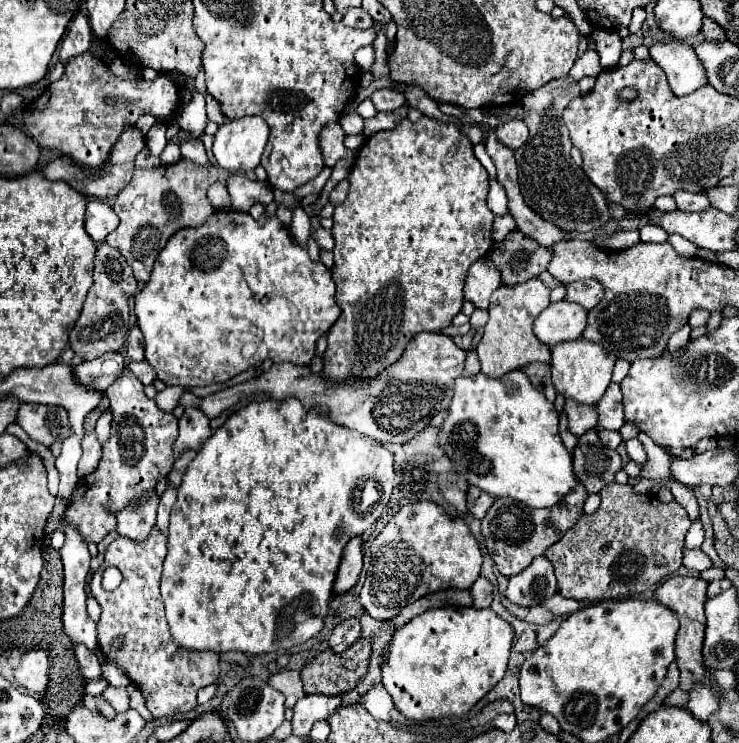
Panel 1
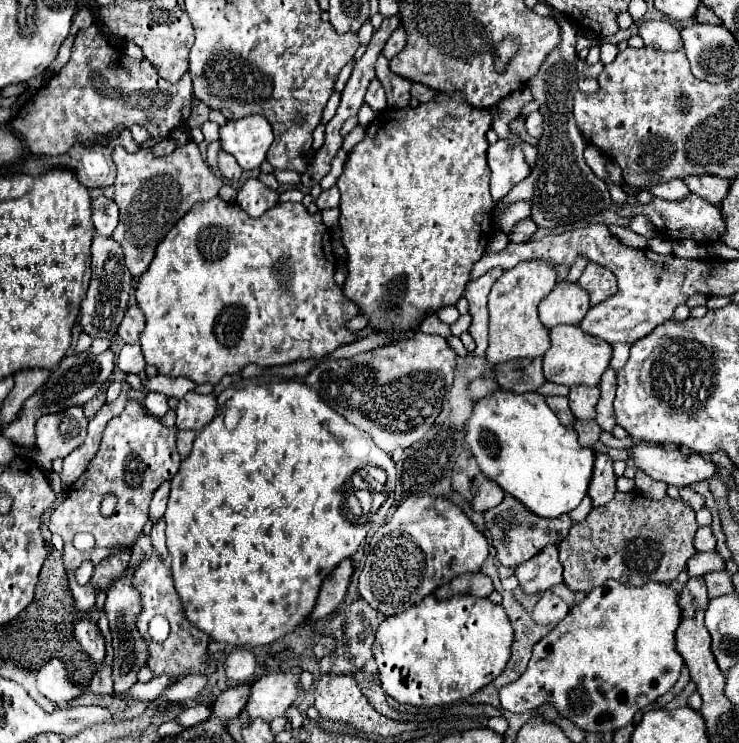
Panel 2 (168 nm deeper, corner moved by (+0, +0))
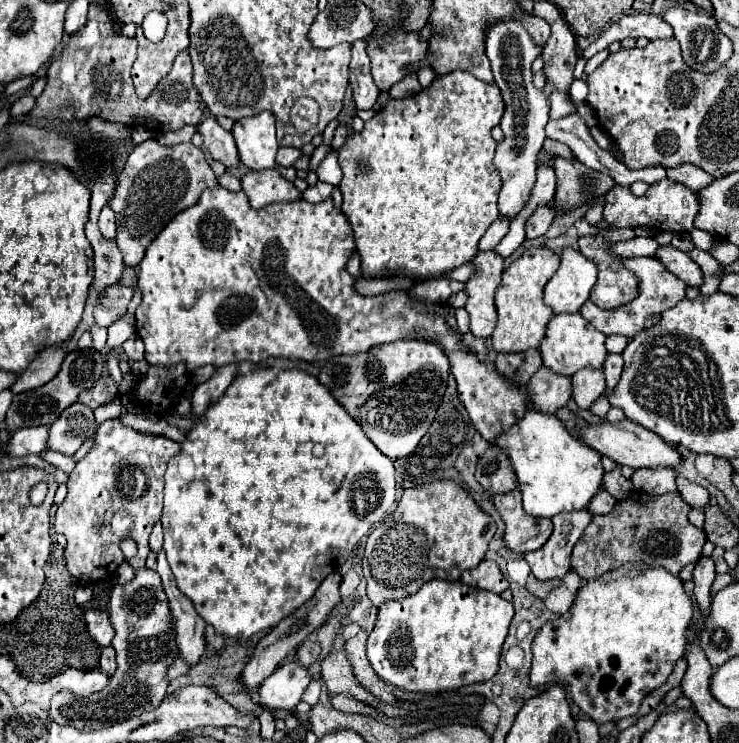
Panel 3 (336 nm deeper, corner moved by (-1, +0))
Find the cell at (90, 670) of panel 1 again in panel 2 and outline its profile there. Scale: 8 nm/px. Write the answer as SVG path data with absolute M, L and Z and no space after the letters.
M88 618L74 620L74 638L82 646L82 650L96 662L96 666L104 662L106 640L104 640L100 628L92 620L88 620Z

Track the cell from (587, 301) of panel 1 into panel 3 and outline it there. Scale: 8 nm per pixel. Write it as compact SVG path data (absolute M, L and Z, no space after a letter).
M595 236L579 238L579 252L597 266L597 284L591 292L591 302L599 308L611 310L635 298L637 280L621 266L621 258L605 250L607 242Z

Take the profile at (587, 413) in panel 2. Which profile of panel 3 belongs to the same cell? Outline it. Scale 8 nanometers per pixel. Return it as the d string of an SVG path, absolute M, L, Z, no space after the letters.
M585 368L573 376L573 400L577 402L579 410L589 410L603 390L605 390L603 370Z

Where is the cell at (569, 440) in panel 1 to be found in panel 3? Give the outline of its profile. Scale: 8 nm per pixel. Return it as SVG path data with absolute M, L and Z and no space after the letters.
M545 366L531 378L527 386L531 404L543 412L557 412L571 398L571 378L553 374Z

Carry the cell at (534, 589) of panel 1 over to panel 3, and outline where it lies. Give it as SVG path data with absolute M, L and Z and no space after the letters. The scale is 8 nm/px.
M587 508L555 516L553 518L555 530L551 538L539 550L525 554L525 560L531 566L531 574L541 582L563 578L571 568L569 566L571 550L589 522L591 514Z

